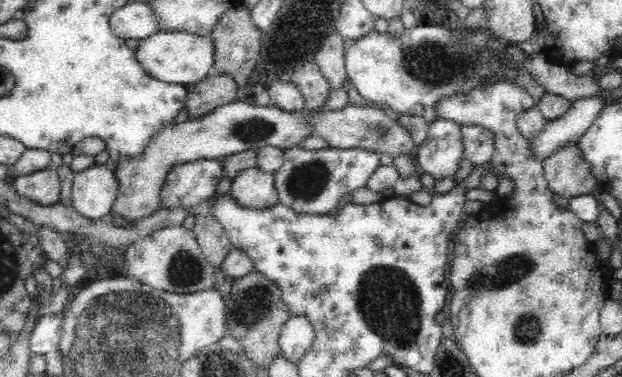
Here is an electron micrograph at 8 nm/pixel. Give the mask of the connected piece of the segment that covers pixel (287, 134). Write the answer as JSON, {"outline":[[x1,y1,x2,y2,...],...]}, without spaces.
{"outline":[[348,79,346,84,338,90,332,90,326,98,326,102,318,108,318,110,303,109,296,112,286,112,277,108,274,104,269,103,266,106,244,104,242,102,234,102,221,108,218,108,213,114,202,118,201,120,192,122,186,121,180,125,172,124,168,126,153,142,147,147,146,153,136,160,121,160,118,165,111,165,115,170,115,174,119,179,121,188,118,189,118,198,112,206,113,214,120,214,124,216,128,221,135,221,154,211,158,210,158,195,159,190,162,188,162,182,166,180,166,174,172,170,174,164,184,164,184,162,194,162,199,160,222,160,223,157,229,154,236,154,246,150,260,151,265,147,273,147,286,151,295,147,300,147,301,144,308,138,316,136,313,130,311,130,311,119,315,115,324,115,325,113,336,113,344,109,346,103,348,103,348,96,346,89,350,86]]}

